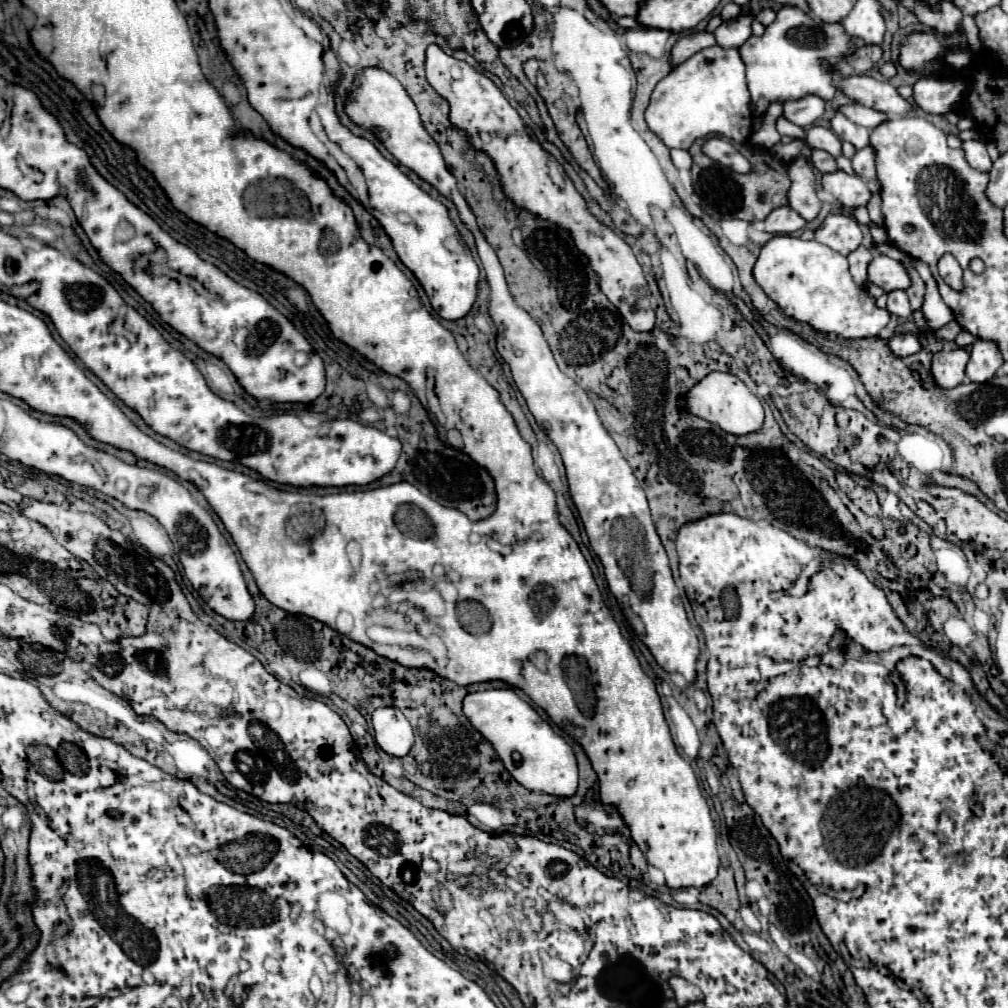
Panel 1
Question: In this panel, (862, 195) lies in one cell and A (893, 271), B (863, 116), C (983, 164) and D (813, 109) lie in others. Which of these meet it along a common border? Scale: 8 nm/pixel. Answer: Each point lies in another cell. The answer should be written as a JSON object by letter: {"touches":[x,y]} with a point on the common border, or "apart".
{"A":"apart","B":"apart","C":"apart","D":"apart"}

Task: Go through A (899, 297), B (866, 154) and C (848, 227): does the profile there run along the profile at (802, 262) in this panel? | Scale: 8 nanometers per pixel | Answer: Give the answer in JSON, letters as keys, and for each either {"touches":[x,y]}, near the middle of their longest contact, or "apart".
{"A":{"touches":[889,313]},"B":"apart","C":{"touches":[830,247]}}

